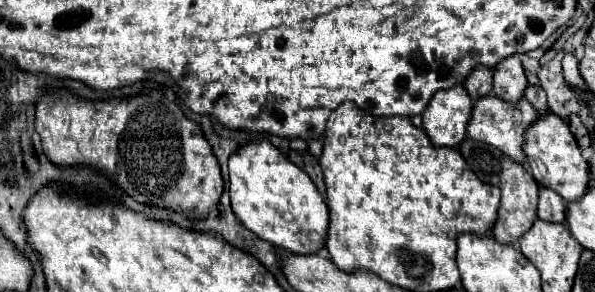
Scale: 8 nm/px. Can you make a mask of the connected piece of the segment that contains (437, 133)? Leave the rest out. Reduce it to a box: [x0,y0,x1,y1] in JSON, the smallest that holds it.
[423,86,473,148]

